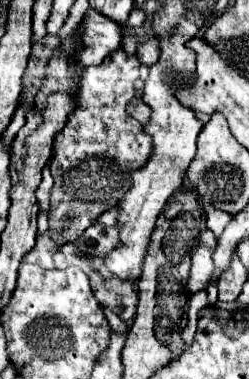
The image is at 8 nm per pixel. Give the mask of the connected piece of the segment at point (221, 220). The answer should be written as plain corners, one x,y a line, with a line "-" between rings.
205,204
203,210
205,210
205,218
207,218
207,228
219,236
225,230
225,226
231,222
231,216
225,214
223,210
213,208
211,204

